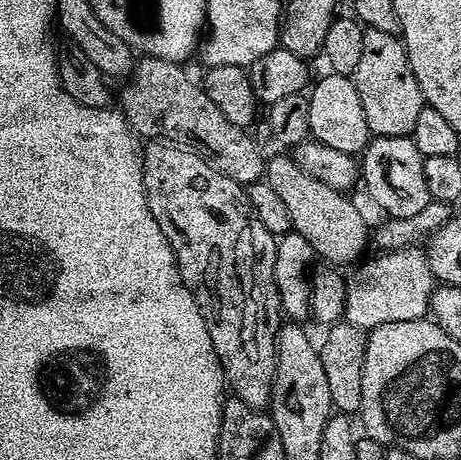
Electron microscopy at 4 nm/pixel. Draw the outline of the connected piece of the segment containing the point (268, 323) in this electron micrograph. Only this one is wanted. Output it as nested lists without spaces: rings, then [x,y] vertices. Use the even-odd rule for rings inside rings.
[[[148,143],[143,154],[143,189],[149,210],[153,210],[153,218],[157,218],[157,226],[161,226],[169,246],[173,246],[181,278],[205,318],[226,383],[230,391],[231,388],[235,391],[232,392],[234,399],[260,410],[266,409],[271,402],[275,377],[275,339],[281,327],[279,287],[273,278],[276,237],[259,224],[246,187],[218,172],[208,160],[186,146]]]

